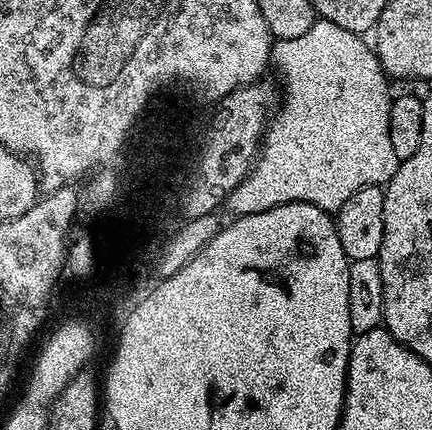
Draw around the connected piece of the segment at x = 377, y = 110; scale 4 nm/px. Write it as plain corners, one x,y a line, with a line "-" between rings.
324,19
314,20
311,31
296,39
277,41
271,49
271,65
281,76
285,106
268,118
263,144
249,174
231,191
227,206
233,215
246,217
259,211
271,211
283,203
315,203
330,215
363,187
388,185
399,164
391,147
389,116
391,115
390,82
387,80
376,52
360,33
347,31
339,23

